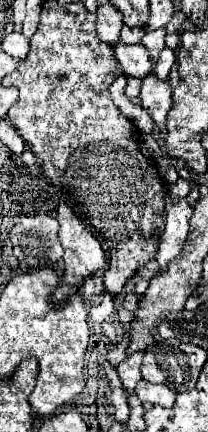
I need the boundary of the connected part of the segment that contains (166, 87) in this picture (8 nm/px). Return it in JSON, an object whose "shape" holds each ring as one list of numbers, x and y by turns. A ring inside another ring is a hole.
{"shape":[[151,71,141,85,141,105,151,115,159,129,165,129,165,117,171,109,171,85,167,81,159,81,155,71]]}

